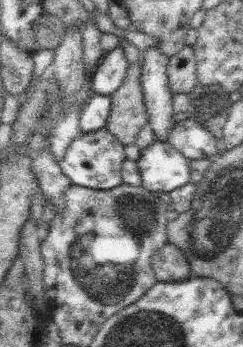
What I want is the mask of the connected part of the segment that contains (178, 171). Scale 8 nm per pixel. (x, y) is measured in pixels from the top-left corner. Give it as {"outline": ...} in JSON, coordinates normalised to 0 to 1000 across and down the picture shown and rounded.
{"outline":[[[638,403],[630,415],[580,429],[560,461],[584,536],[642,559],[687,559],[753,539],[786,516],[774,461],[695,409]]]}

